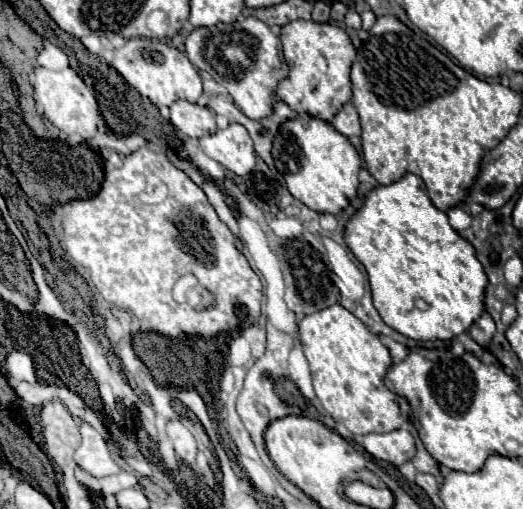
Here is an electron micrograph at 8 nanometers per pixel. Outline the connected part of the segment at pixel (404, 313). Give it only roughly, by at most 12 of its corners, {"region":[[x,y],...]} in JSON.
{"region":[[420,176],[370,190],[344,240],[374,308],[446,342],[484,314],[476,250]]}

